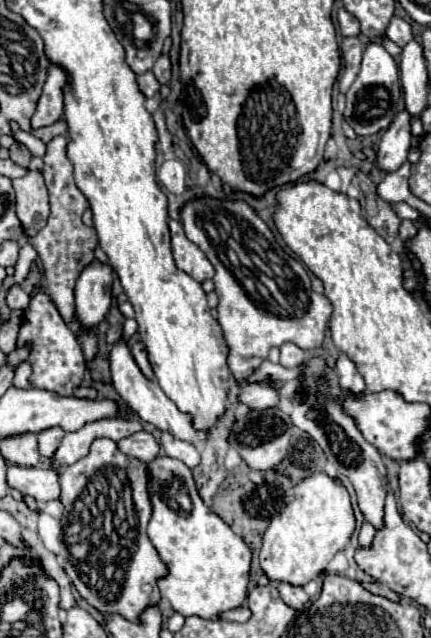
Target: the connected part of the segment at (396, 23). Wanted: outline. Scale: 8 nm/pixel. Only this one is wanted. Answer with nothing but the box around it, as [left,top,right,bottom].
[387,16,413,48]

